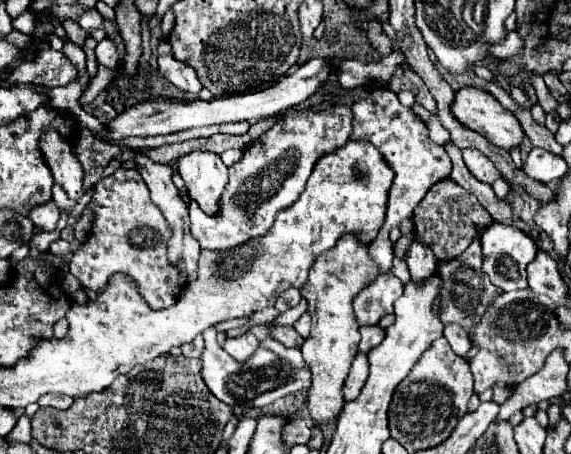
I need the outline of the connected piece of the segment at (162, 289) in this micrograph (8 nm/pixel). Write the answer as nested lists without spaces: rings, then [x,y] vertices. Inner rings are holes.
[[[116,169],[112,175],[96,183],[94,201],[100,205],[94,209],[96,219],[88,241],[78,247],[70,259],[70,273],[82,283],[82,287],[100,293],[106,289],[114,273],[124,273],[136,281],[136,287],[144,301],[152,309],[170,307],[180,297],[186,277],[168,263],[166,243],[168,225],[160,209],[150,201],[150,191],[138,169]]]

